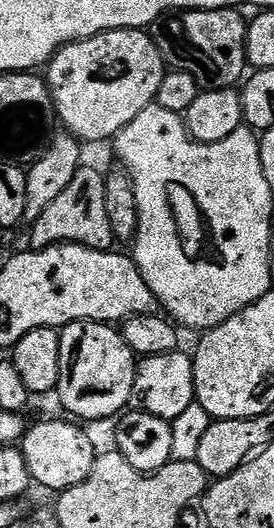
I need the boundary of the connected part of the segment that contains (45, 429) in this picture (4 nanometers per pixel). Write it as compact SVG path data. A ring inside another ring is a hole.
M44 419L33 427L31 424L18 444L26 457L26 469L33 484L53 493L69 491L74 485L85 483L90 477L90 469L94 469L98 454L98 448L92 444L91 437L80 428L83 426L79 422L64 419Z

